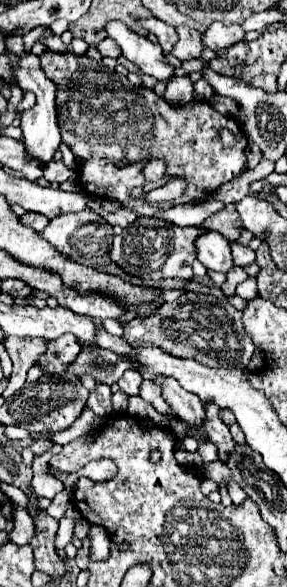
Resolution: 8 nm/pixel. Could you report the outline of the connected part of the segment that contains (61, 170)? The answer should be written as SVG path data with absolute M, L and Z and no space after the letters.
M50 162L50 164L46 164L44 166L44 178L52 184L52 182L56 182L56 184L62 184L62 182L66 182L66 180L78 180L78 174L76 172L72 172L72 170L68 170L66 166L64 166L64 162Z

